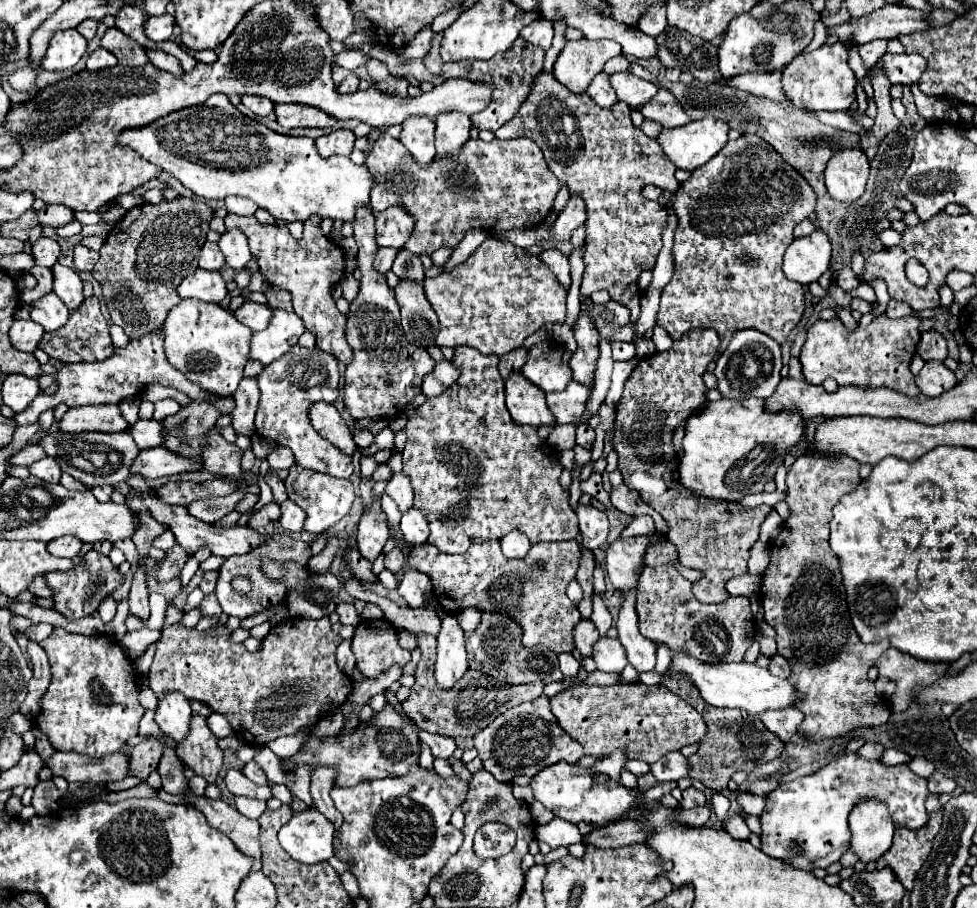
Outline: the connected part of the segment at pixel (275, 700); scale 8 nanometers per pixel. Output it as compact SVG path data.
M329 617L323 619L285 619L283 625L275 625L269 635L261 641L259 651L249 653L243 645L229 643L229 633L223 627L217 627L213 633L185 629L181 625L163 627L161 639L155 643L155 661L151 667L149 687L161 697L169 691L179 691L187 699L197 699L211 707L211 711L227 717L235 735L247 745L265 745L281 735L301 733L307 741L311 729L317 721L341 707L351 691L351 679L335 665L335 651L341 643L341 635L331 631Z

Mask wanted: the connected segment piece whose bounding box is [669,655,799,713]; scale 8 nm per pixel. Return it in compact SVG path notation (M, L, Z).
M675 655L669 669L687 675L701 691L703 699L713 707L737 707L749 713L763 713L769 709L787 709L795 707L799 695L787 679L779 679L769 673L769 669L759 667L757 663L695 663L689 655Z

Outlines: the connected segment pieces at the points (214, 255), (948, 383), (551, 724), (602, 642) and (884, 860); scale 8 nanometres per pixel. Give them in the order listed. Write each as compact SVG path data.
M205 243L201 249L201 259L199 259L199 267L207 269L207 271L219 271L225 265L223 253L219 251L217 243Z
M927 361L925 367L919 371L919 375L915 377L915 383L923 395L939 397L941 393L953 389L957 385L957 379L955 373L949 371L943 363Z
M541 695L531 703L521 703L505 711L483 731L479 731L473 737L473 743L475 749L479 751L479 759L483 761L483 767L487 767L487 771L491 771L495 779L503 783L513 781L513 777L517 775L535 777L541 769L557 761L577 763L585 755L583 745L559 727L555 715L549 709L549 697L545 695Z
M601 637L595 643L593 661L597 663L597 669L605 673L621 673L629 663L623 645L617 639L609 639L609 637Z
M943 809L929 815L929 823L923 825L919 831L911 831L907 827L897 827L891 849L877 859L877 869L891 867L897 875L897 879L905 885L907 891L911 891L913 881L921 865L931 853L931 845L935 835L941 829L943 821Z

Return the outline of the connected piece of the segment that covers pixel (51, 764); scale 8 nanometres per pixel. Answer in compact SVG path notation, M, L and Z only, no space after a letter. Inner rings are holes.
M55 751L45 767L51 769L53 775L67 779L69 783L111 783L127 777L127 761L129 757L117 751L115 755L107 755L107 759L83 759L81 755L67 755Z

